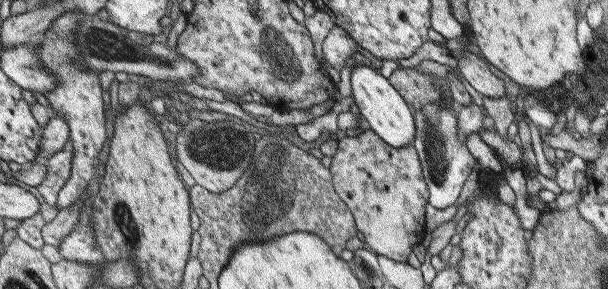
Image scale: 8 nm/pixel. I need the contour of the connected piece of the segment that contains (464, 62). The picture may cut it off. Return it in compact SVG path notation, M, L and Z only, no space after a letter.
M457 51L457 69L481 96L499 98L504 96L504 83L492 75L488 63L468 51Z

